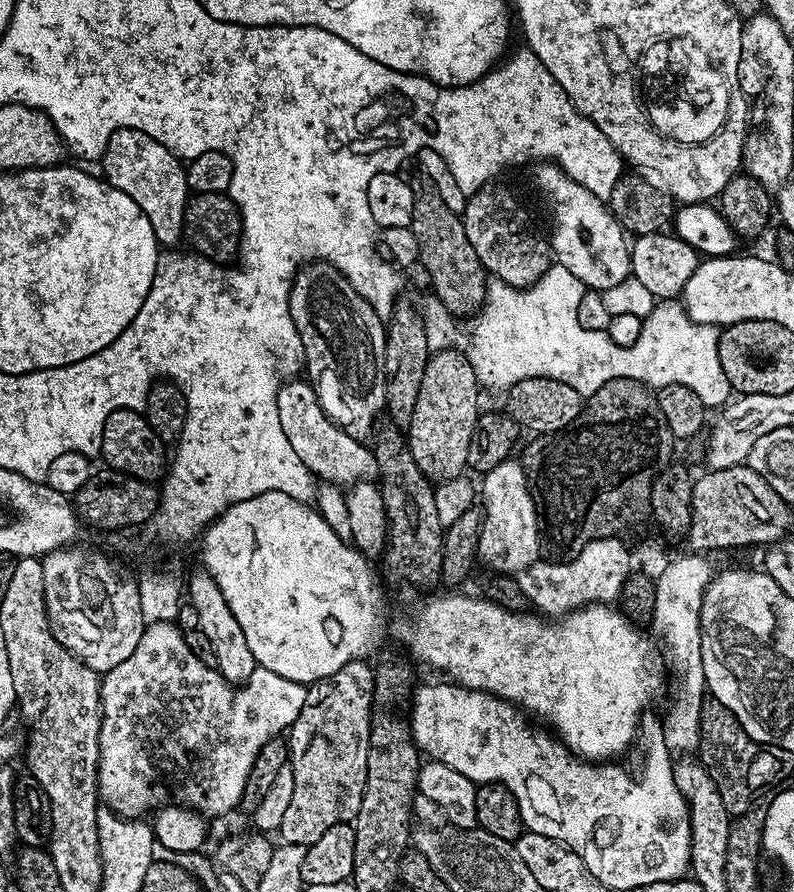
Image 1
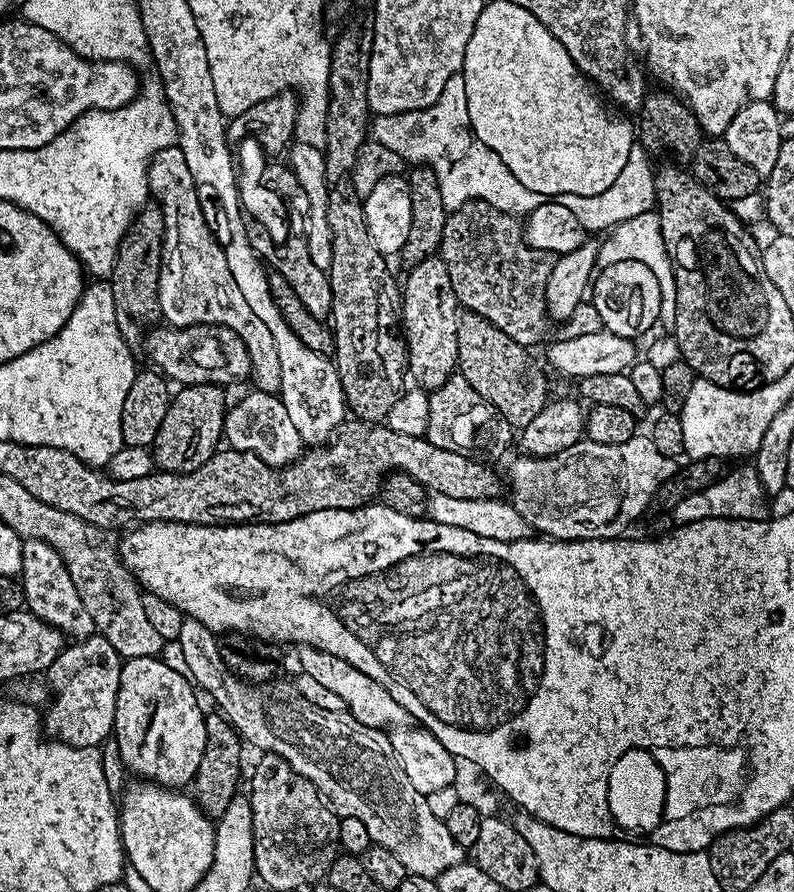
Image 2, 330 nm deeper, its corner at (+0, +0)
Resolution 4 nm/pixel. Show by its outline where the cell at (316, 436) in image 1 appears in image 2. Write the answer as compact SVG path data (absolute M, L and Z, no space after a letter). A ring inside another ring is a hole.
M179 146L158 150L148 164L148 180L150 193L164 215L164 257L158 282L161 317L174 328L221 324L234 330L234 334L246 342L255 387L279 393L282 369L273 335L250 310L249 303L238 290L238 282L234 282L234 274L230 274L230 266L226 266L224 248L214 238L202 214L196 183L186 166L186 154L182 154Z

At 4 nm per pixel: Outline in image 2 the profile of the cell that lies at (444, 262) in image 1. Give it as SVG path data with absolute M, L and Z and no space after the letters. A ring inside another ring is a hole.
M461 311L456 325L458 326L459 375L464 376L466 382L470 382L470 386L474 386L474 390L478 390L478 394L482 394L482 398L486 398L486 402L490 402L490 406L498 409L502 418L506 418L506 422L510 422L512 429L519 430L525 428L530 422L534 422L534 418L538 418L538 414L542 414L544 407L549 404L550 396L548 396L548 380L544 377L543 370L536 368L531 354L528 353L531 351L525 345L514 342L514 338L502 334L502 330L498 330L498 326L486 322L486 318L473 312Z

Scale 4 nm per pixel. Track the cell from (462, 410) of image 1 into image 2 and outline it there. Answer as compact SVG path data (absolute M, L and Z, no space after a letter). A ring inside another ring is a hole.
M439 255L413 264L407 270L408 277L402 280L402 339L408 353L406 368L421 389L435 390L458 368L458 305L454 286L450 286L450 270L446 270L446 262Z

